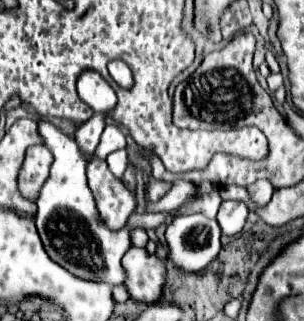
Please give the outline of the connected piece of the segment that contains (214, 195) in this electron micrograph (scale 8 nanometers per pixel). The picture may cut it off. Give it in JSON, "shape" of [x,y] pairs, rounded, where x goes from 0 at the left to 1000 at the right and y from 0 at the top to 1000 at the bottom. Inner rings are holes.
{"shape":[[[135,368],[122,380],[122,411],[135,417],[141,449],[174,474],[181,505],[168,517],[168,548],[148,567],[135,611],[122,623],[122,667],[115,667],[115,698],[135,735],[135,754],[155,779],[155,791],[168,798],[168,810],[181,810],[194,829],[207,829],[214,841],[227,841],[234,854],[280,866],[280,872],[306,872],[306,879],[345,879],[359,891],[398,885],[411,872],[411,841],[398,829],[398,804],[405,791],[431,773],[431,748],[424,748],[424,717],[457,704],[457,710],[510,710],[530,704],[549,673],[602,673],[602,667],[635,667],[635,660],[661,660],[681,679],[707,679],[727,642],[727,611],[714,592],[701,598],[674,598],[674,604],[648,604],[648,617],[635,629],[622,629],[615,642],[595,642],[569,660],[530,660],[530,667],[431,667],[418,704],[405,717],[359,717],[313,648],[313,623],[293,598],[286,579],[286,548],[280,548],[280,523],[293,511],[293,486],[280,486],[247,430],[207,417],[181,386],[168,386],[161,374]]]}

